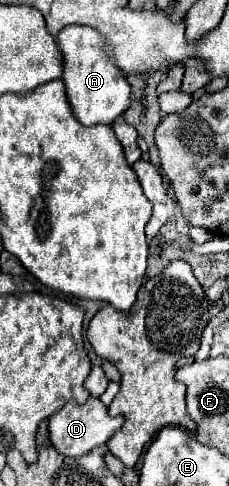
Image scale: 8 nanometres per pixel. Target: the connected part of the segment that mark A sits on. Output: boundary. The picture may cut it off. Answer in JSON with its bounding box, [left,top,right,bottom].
[57,26,131,126]

